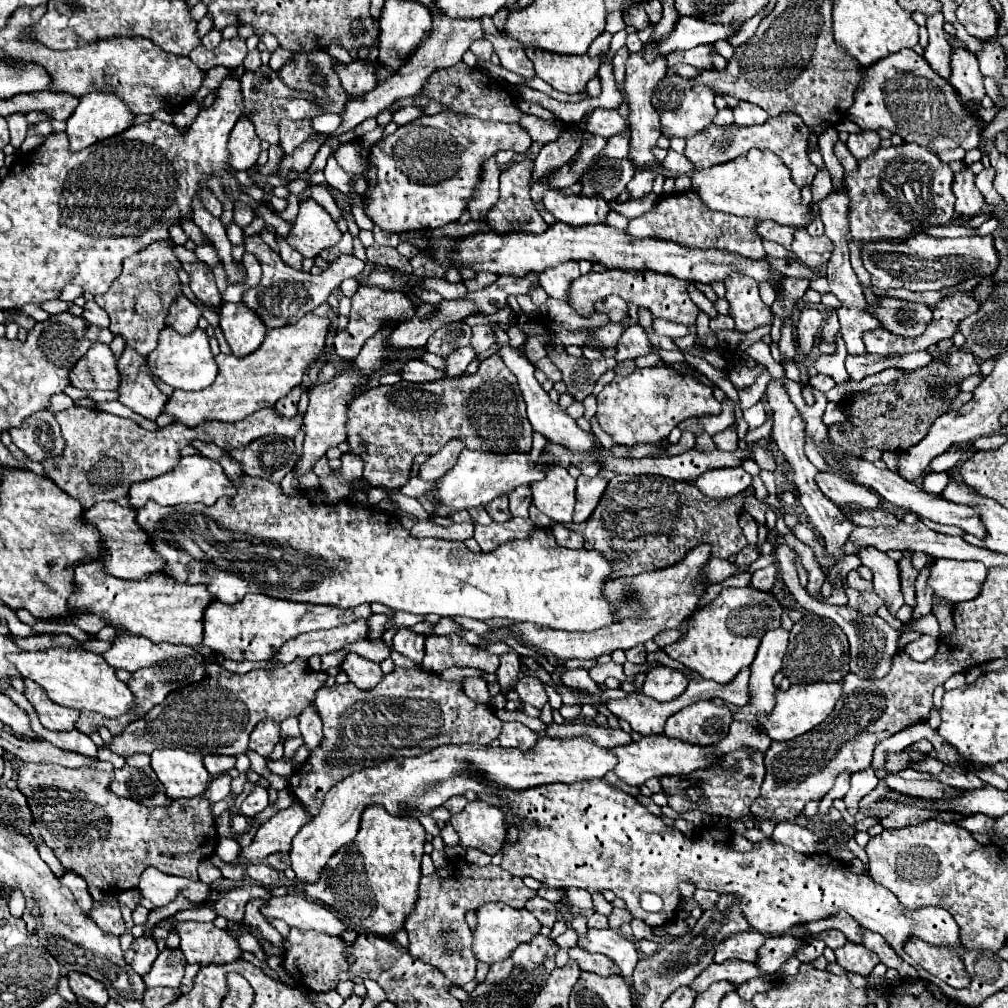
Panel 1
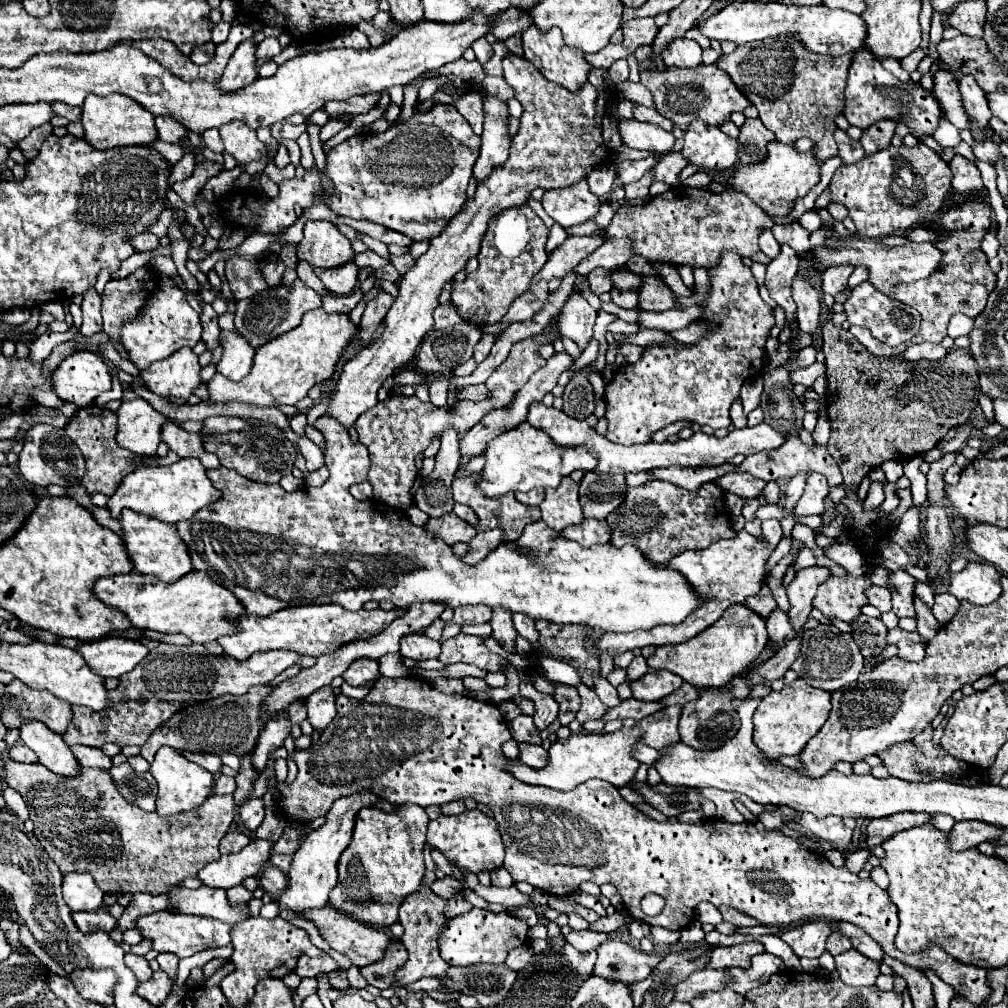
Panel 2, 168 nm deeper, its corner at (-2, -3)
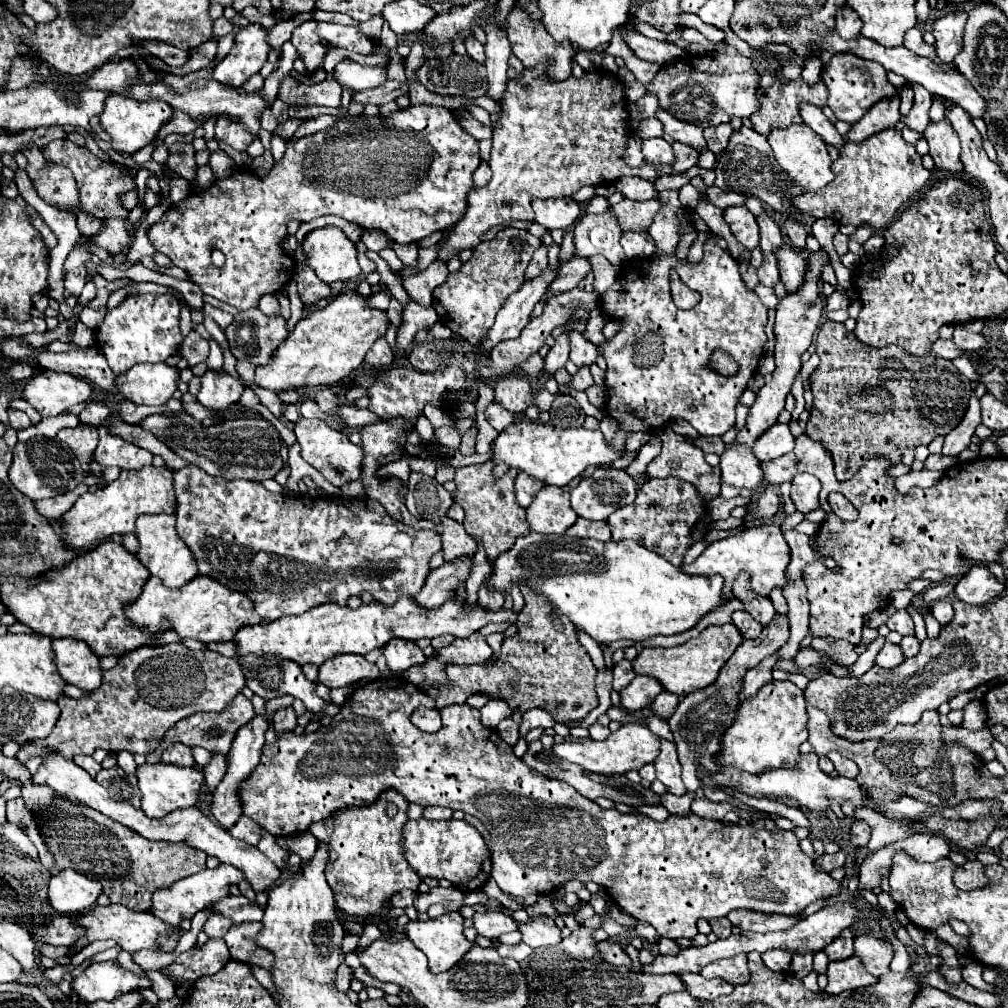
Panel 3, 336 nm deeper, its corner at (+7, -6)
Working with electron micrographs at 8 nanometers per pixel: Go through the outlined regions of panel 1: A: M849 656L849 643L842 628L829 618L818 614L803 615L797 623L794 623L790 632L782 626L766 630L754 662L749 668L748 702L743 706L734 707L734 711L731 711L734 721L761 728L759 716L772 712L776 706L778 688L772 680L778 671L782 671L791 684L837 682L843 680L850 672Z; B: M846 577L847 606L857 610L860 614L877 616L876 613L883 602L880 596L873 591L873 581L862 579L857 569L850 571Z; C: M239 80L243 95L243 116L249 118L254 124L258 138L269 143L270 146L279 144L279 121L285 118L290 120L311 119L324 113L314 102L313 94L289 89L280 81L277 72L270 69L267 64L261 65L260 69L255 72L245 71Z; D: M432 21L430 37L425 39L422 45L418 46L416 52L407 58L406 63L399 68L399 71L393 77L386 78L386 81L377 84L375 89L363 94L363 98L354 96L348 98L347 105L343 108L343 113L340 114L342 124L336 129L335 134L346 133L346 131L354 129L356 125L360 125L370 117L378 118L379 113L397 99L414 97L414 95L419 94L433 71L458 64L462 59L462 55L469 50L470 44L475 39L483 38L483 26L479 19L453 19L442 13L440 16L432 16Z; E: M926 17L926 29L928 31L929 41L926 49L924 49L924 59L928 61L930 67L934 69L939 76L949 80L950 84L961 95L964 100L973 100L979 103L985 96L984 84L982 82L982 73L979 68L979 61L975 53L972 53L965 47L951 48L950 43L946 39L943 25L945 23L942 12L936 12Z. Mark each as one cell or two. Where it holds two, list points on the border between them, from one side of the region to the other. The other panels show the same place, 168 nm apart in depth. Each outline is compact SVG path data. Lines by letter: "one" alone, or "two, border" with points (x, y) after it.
A: two, border (789, 632), (785, 651), (781, 670)
B: two, border (846, 585), (861, 591), (873, 592)
C: one
D: one
E: two, border (951, 48), (948, 65), (949, 79)

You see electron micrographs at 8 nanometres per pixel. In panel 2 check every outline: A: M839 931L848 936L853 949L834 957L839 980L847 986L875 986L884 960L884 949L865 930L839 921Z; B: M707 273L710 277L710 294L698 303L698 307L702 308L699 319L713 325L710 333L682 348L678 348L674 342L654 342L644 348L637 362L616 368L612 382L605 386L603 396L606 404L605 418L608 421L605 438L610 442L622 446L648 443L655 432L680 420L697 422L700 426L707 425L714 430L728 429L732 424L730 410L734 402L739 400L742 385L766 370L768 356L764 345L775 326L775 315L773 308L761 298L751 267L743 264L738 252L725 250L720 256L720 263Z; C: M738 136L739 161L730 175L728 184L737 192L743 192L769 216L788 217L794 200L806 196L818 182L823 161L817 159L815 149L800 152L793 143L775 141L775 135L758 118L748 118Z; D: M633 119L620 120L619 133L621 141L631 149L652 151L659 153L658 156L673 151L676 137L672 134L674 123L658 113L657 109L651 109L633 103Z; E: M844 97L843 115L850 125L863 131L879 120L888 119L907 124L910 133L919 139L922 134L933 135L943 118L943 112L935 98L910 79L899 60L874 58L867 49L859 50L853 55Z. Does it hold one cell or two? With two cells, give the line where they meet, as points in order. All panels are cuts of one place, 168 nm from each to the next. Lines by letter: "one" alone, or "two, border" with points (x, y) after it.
A: two, border (853, 949), (857, 949), (879, 964)
B: one
C: two, border (774, 141), (766, 146), (766, 155), (762, 160), (752, 164), (739, 164), (735, 168)
D: two, border (633, 119), (646, 123), (656, 123), (671, 131)
E: one

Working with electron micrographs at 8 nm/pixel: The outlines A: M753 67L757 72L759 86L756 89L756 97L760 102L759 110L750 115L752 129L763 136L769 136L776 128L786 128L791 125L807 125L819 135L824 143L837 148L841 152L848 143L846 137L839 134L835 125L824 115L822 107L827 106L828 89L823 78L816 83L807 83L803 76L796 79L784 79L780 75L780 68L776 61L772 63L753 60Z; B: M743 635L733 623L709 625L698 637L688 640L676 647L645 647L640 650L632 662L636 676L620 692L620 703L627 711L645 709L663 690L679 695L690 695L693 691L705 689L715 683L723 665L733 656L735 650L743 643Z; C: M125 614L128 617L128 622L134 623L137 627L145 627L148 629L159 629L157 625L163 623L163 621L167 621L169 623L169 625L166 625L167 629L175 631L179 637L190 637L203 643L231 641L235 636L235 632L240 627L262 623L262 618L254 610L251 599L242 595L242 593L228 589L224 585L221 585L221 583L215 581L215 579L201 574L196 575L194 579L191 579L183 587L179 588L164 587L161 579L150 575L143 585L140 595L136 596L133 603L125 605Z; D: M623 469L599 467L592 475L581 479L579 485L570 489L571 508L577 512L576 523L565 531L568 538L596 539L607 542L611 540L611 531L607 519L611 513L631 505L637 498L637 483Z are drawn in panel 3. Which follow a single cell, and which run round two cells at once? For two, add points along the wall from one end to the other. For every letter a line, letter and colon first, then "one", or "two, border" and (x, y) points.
A: two, border (821, 108), (804, 102), (799, 107), (800, 117), (804, 123)
B: two, border (636, 675), (651, 676), (664, 689)
C: one
D: two, border (578, 517), (592, 520), (605, 520)

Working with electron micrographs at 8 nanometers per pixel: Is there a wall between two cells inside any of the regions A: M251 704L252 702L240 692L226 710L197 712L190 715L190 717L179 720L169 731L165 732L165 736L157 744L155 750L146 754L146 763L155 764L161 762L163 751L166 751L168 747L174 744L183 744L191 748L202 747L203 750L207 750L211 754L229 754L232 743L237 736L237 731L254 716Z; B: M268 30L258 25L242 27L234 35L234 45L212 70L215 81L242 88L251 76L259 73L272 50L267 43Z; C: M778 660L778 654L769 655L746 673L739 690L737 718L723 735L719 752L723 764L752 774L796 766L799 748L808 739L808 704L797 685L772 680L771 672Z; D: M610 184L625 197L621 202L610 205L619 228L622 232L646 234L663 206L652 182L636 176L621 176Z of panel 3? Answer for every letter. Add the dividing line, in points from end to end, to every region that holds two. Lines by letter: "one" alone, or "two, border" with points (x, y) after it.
A: one
B: one
C: two, border (771, 680), (754, 694), (738, 706)
D: two, border (625, 198), (633, 200), (657, 198)

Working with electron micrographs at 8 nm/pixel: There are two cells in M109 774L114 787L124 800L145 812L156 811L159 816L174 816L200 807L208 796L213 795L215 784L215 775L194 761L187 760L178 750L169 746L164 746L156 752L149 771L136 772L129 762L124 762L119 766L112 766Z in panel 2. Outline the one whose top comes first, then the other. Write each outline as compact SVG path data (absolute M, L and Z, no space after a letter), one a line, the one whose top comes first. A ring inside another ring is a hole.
M164 746L156 752L149 771L157 784L155 811L159 816L174 816L180 812L192 811L192 808L200 807L208 796L213 795L215 775L201 768L194 761L187 760L178 750L169 746Z
M124 762L112 766L109 774L120 796L129 804L149 813L156 810L157 784L150 771L136 772L129 762Z

